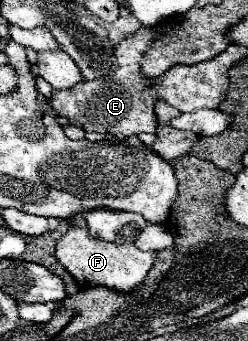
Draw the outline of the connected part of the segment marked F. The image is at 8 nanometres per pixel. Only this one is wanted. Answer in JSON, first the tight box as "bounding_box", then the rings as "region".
{"bounding_box":[56,226,154,292],"region":[[[72,226],[56,244],[56,258],[60,260],[60,264],[74,276],[74,280],[78,282],[80,288],[92,288],[92,286],[106,286],[106,288],[114,288],[120,292],[132,292],[134,288],[138,288],[148,270],[154,264],[154,252],[142,252],[138,250],[134,244],[130,246],[116,246],[112,242],[102,242],[102,240],[94,240],[88,234],[86,226]]]}

